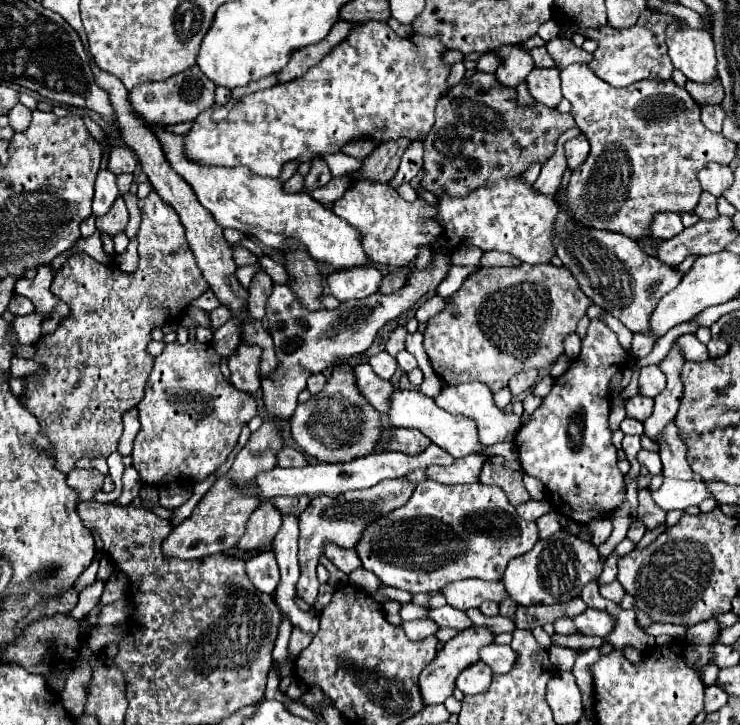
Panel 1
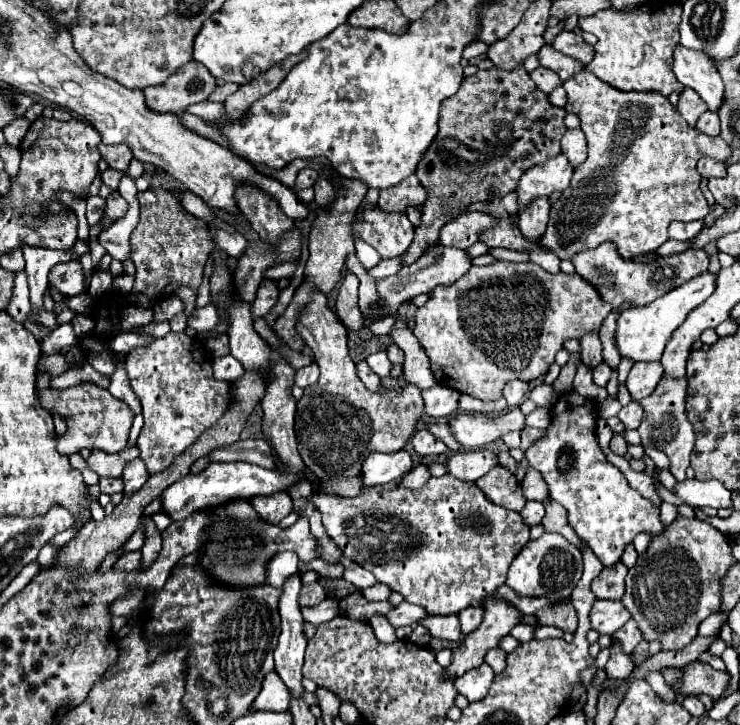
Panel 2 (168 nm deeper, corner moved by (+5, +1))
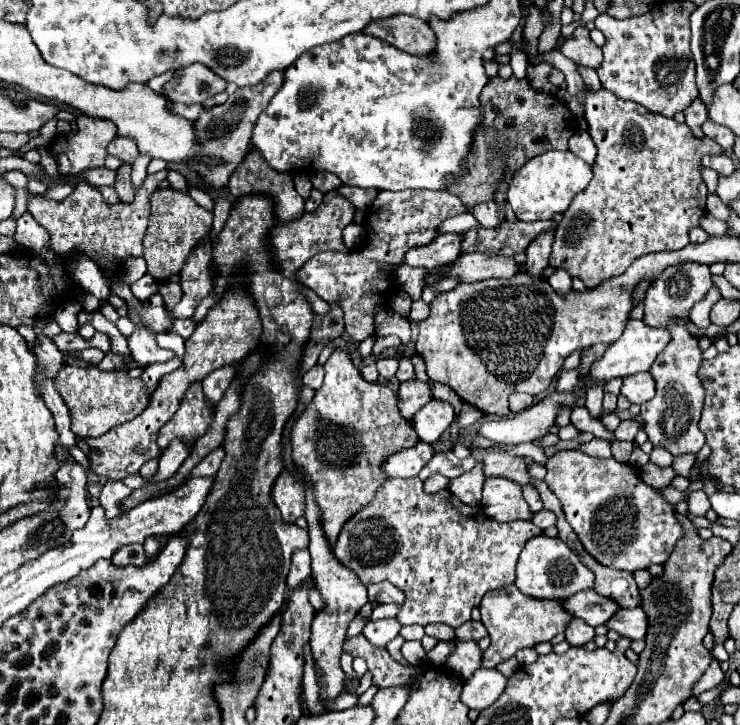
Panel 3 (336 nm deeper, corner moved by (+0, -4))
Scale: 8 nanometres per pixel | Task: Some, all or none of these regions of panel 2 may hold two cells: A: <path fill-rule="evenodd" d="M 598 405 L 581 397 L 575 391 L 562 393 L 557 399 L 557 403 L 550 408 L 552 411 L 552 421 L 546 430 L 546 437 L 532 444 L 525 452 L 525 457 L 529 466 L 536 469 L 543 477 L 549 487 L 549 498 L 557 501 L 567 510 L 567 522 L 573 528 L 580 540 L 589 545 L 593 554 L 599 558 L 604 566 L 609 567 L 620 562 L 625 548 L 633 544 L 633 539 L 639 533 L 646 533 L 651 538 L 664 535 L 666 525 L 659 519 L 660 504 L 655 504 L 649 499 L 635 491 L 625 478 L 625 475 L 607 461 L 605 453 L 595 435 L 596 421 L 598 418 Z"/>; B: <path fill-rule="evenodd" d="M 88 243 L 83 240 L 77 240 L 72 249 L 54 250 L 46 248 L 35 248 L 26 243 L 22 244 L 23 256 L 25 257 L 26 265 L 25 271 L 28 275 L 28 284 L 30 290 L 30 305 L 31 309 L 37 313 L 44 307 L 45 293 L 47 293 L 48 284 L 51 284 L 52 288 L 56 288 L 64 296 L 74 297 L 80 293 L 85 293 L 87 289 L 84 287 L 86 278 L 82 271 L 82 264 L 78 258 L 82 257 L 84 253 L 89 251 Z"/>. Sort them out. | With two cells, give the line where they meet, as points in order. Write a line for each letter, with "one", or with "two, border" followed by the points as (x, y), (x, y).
A: one
B: two, border (77, 260), (72, 259), (59, 262), (48, 273), (48, 283)

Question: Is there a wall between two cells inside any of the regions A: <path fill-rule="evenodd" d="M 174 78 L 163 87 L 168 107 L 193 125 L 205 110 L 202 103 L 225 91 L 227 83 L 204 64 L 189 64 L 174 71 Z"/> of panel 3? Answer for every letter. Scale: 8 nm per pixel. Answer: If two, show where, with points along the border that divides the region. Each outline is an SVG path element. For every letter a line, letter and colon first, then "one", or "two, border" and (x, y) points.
A: two, border (169, 103), (185, 104), (201, 104)

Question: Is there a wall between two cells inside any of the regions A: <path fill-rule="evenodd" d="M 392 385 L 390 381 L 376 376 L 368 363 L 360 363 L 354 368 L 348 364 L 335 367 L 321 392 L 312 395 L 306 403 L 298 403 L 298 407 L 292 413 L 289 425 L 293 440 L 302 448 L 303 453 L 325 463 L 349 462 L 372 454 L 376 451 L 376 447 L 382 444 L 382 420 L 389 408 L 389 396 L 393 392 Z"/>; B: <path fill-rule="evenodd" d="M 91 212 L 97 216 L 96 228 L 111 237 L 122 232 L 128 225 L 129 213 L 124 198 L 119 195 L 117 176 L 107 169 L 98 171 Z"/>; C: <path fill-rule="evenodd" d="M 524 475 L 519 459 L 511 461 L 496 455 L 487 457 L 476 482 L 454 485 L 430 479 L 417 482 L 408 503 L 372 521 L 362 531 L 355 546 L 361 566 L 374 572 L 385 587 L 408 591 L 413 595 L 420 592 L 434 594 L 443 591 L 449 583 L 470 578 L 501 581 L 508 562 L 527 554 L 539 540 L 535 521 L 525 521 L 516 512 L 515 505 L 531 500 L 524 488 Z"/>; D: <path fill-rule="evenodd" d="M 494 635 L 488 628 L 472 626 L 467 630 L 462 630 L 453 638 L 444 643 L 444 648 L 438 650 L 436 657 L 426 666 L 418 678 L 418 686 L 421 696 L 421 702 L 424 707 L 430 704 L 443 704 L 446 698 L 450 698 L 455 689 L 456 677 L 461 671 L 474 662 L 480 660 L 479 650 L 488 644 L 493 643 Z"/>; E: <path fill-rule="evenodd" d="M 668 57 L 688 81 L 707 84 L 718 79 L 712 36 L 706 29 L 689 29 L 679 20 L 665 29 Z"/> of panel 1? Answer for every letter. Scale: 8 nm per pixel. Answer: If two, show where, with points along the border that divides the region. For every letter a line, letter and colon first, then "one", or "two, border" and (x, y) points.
A: two, border (353, 368), (354, 382), (358, 392), (382, 416)
B: two, border (118, 194), (109, 208), (97, 217)
C: two, border (478, 481), (498, 485), (514, 505)
D: one
E: one

